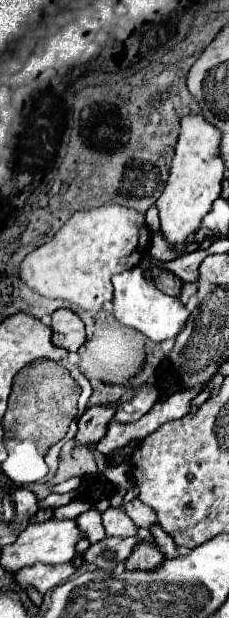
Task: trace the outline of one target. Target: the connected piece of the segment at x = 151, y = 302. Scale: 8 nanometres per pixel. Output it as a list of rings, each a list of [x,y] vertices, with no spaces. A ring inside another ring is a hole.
[[[139,266],[131,268],[127,272],[115,274],[113,276],[113,288],[115,288],[115,298],[113,298],[115,318],[121,320],[121,324],[125,324],[125,326],[131,326],[131,328],[143,332],[153,342],[163,342],[163,340],[175,338],[189,318],[185,304],[181,304],[173,296],[163,294],[151,282],[147,282],[143,278],[143,270]]]

